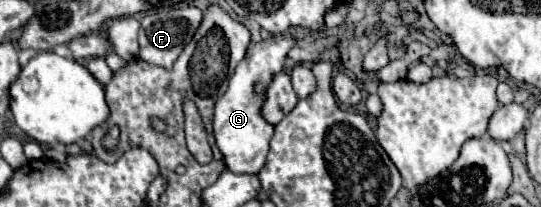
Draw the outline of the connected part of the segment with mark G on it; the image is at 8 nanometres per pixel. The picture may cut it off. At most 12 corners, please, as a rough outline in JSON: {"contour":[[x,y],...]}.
{"contour":[[295,38],[251,44],[215,102],[227,168],[257,174],[273,126],[261,102]]}

